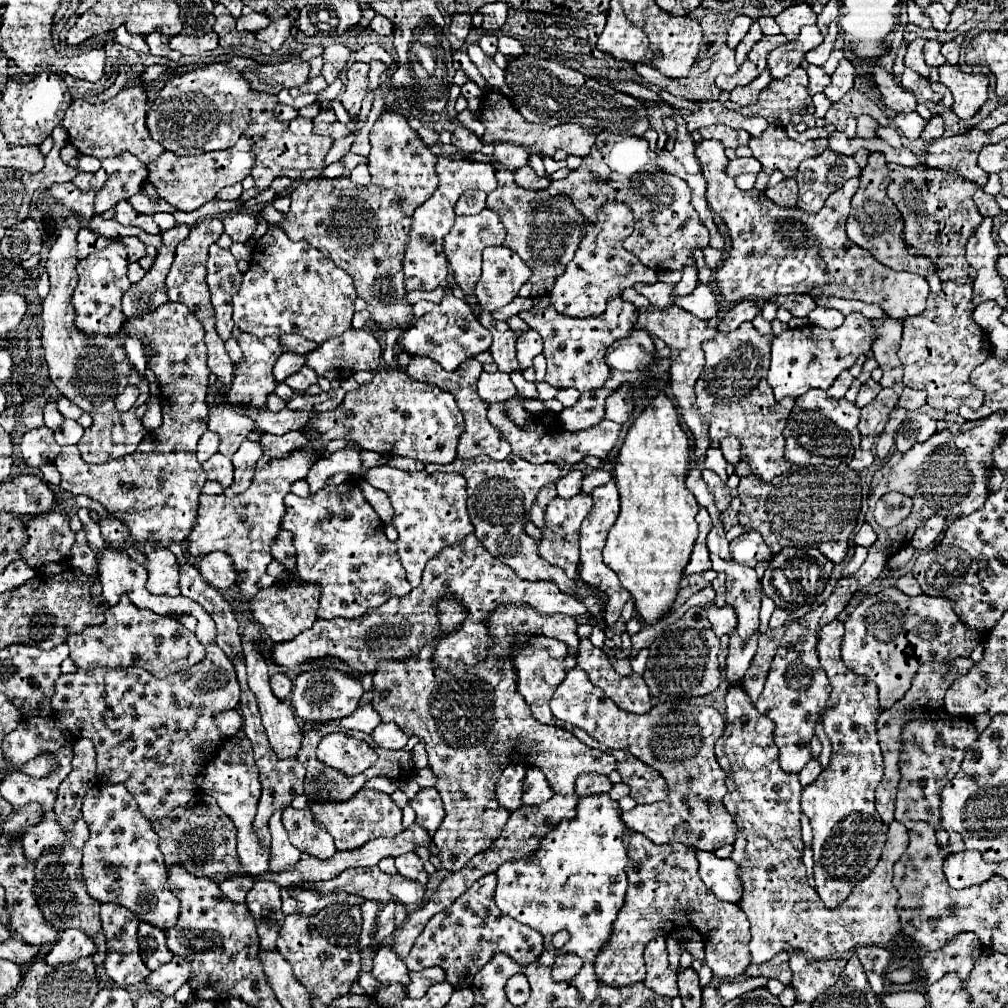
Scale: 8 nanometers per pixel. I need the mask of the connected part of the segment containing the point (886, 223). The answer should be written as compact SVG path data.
M874 152L868 158L866 168L862 170L862 182L858 192L852 198L852 210L846 222L846 232L852 242L856 242L860 248L868 250L876 260L890 266L892 270L904 270L914 272L922 276L930 276L936 272L936 264L926 256L910 254L910 246L904 244L904 222L900 210L894 206L894 202L886 196L890 174L882 152Z

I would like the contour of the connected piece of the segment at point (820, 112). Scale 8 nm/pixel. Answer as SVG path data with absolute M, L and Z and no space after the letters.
M818 92L818 94L814 94L812 96L812 104L814 104L814 118L824 118L824 114L828 112L828 108L830 108L830 100L826 98L826 94L822 94L822 92Z

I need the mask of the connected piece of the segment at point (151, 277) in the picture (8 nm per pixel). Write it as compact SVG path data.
M176 224L174 228L162 232L162 238L164 238L164 244L162 248L158 250L158 256L156 256L156 262L154 266L146 272L146 276L132 284L126 292L124 292L124 298L122 298L122 312L126 318L134 316L134 314L144 314L144 312L150 312L158 306L162 306L168 298L166 298L166 284L164 284L164 278L172 266L172 260L174 260L174 250L178 246L180 240L184 240L188 234L190 234L190 226L186 224Z

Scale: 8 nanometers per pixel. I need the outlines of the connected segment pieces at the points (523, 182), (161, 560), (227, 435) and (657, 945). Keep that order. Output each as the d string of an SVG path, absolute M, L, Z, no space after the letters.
M530 166L518 168L518 170L514 172L514 180L516 180L518 186L522 186L522 188L530 188L530 190L546 190L546 188L550 186L550 182L552 182L550 176L540 178Z
M128 542L132 544L136 550L144 552L148 556L148 582L146 588L154 595L178 596L180 594L180 566L174 558L174 554L168 548L162 546L138 546L136 542Z
M218 404L210 406L208 430L220 436L220 453L228 457L238 450L242 438L258 440L262 434L248 416L240 416L228 406L218 406Z
M654 938L646 950L644 950L644 960L646 960L646 978L644 986L656 992L658 996L668 996L674 998L678 996L678 986L676 986L676 972L668 966L668 954L666 954L666 942L664 938Z

